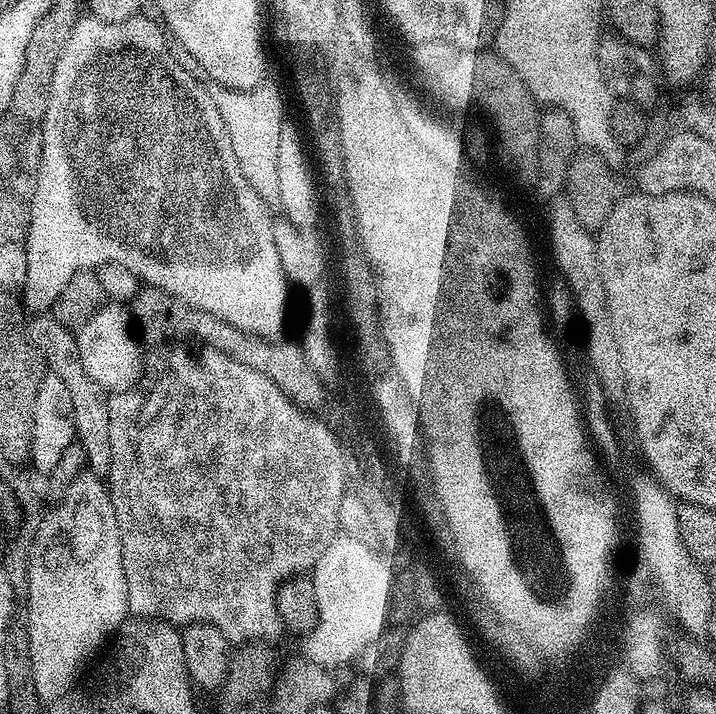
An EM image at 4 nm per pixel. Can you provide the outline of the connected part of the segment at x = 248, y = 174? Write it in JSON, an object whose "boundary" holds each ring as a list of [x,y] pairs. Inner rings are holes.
{"boundary":[[[265,78],[252,88],[226,88],[215,82],[207,85],[208,97],[218,106],[226,134],[230,134],[230,146],[234,146],[234,158],[242,174],[254,186],[254,190],[269,206],[279,205],[277,179],[278,134],[286,121],[284,100],[280,88],[271,78]]]}

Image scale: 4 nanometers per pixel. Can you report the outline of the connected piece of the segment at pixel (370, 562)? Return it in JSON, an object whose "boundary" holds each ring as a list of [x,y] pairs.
{"boundary":[[[337,534],[330,542],[330,546],[326,546],[326,550],[320,555],[310,573],[310,578],[314,582],[314,594],[318,594],[318,614],[316,625],[303,637],[302,652],[307,659],[320,665],[321,669],[336,668],[339,664],[351,665],[364,647],[373,644],[379,638],[389,623],[388,603],[392,597],[394,572],[389,567],[384,567],[381,563],[384,556],[374,549],[372,544],[358,542],[358,538]]]}

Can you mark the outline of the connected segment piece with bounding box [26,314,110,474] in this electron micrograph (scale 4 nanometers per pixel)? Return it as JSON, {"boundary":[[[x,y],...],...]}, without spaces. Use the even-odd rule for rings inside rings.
{"boundary":[[[36,314],[27,321],[28,336],[32,345],[39,352],[41,361],[51,375],[62,378],[66,390],[70,390],[70,399],[74,401],[74,426],[76,440],[86,450],[86,464],[97,473],[107,473],[110,466],[110,414],[108,413],[108,396],[98,382],[94,382],[83,369],[79,357],[77,333],[58,322],[51,314]]]}

